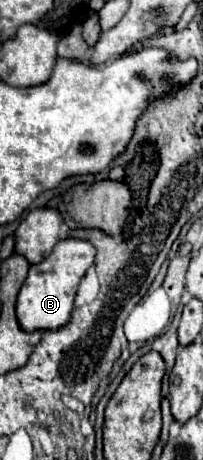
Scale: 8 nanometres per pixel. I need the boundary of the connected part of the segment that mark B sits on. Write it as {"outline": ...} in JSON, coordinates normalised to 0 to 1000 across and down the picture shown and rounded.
{"outline":[[[315,517],[266,535],[246,557],[227,557],[197,574],[148,578],[79,657],[79,687],[118,717],[296,717],[296,709],[345,700],[384,617],[424,587],[463,574],[463,552],[473,543],[443,526]]]}

